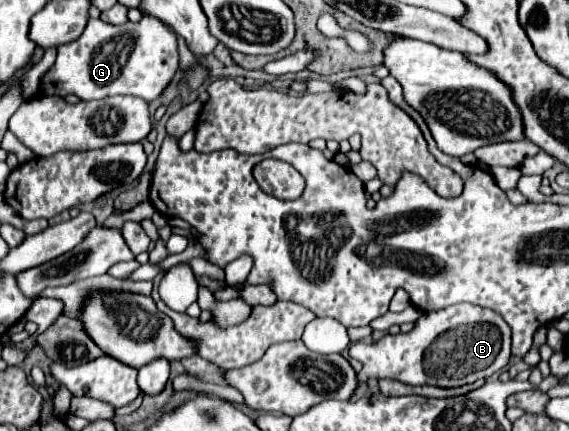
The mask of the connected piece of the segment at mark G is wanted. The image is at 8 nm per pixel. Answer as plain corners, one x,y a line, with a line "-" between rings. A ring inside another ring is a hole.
142,17
138,23
110,25
100,19
88,19
84,33
58,49
54,67
44,75
40,91
46,83
54,83
50,73
56,73
56,95
76,95
82,101
104,99
112,95
134,95
144,101
158,99
172,83
178,71
178,39
158,19

